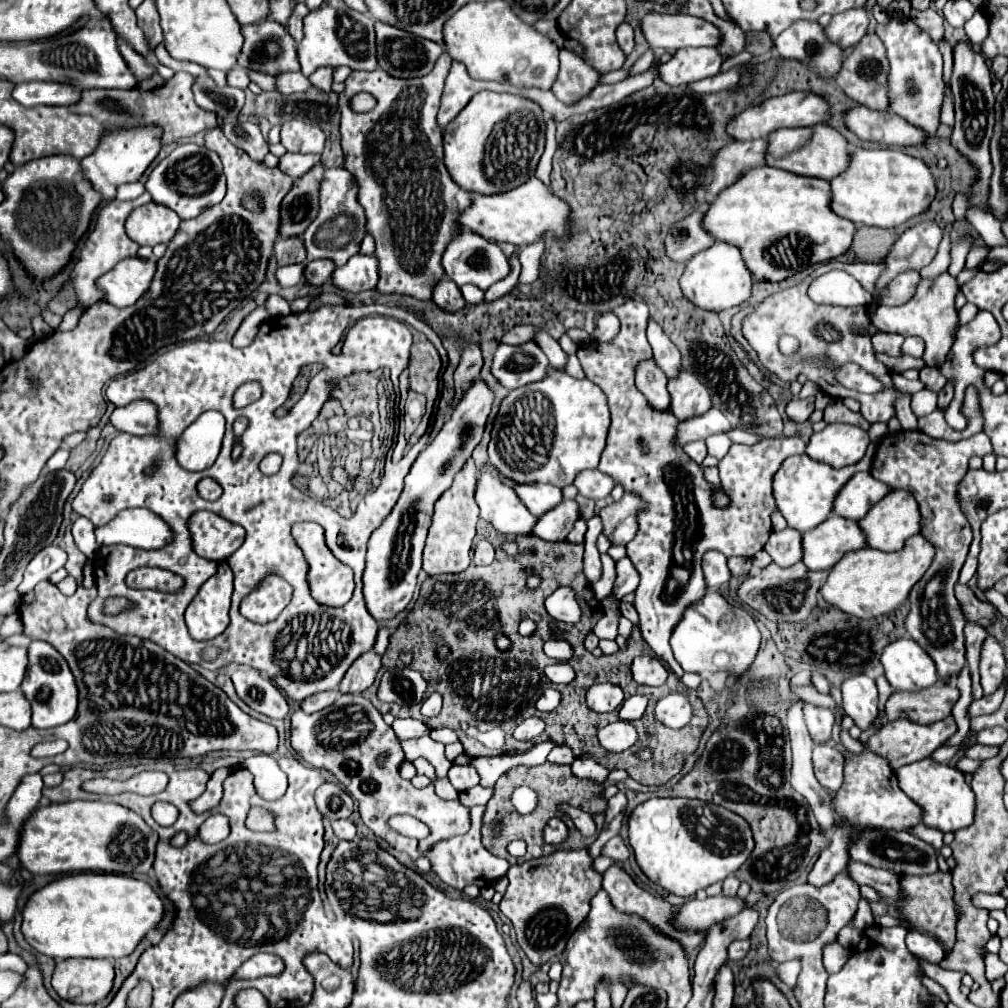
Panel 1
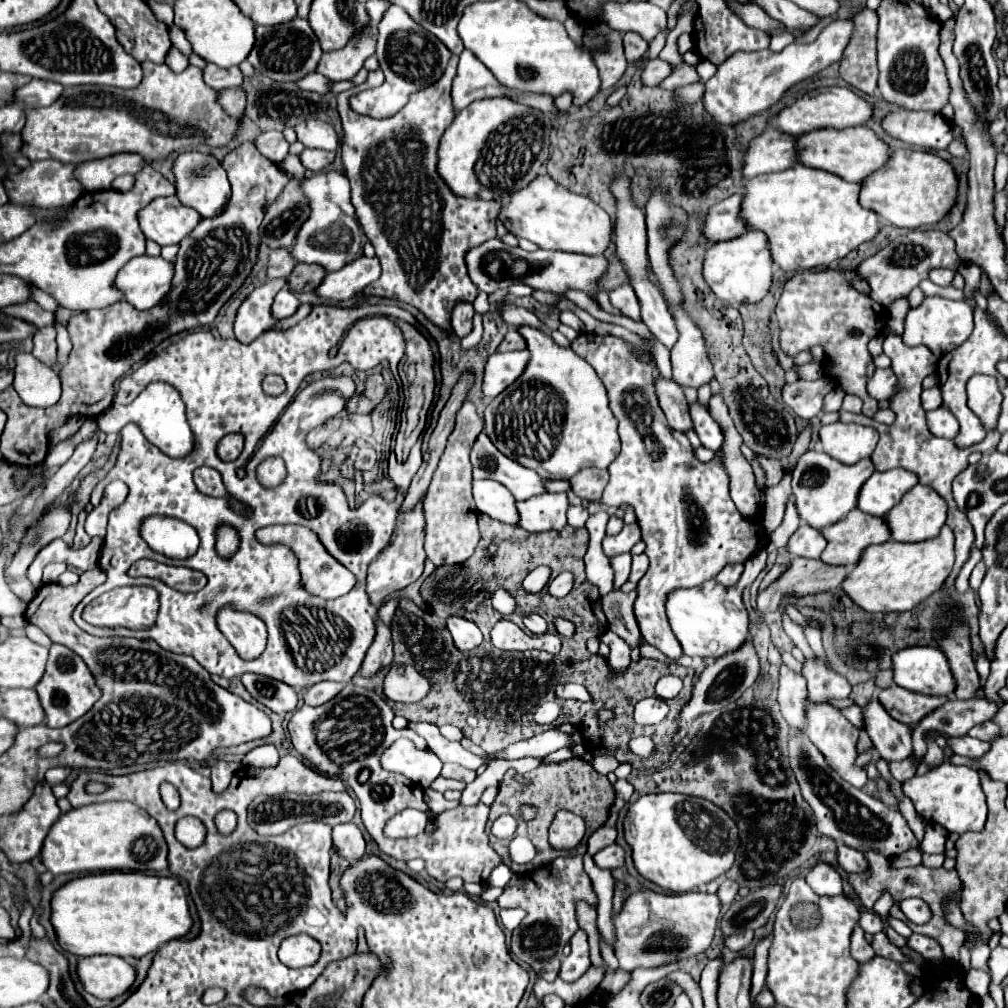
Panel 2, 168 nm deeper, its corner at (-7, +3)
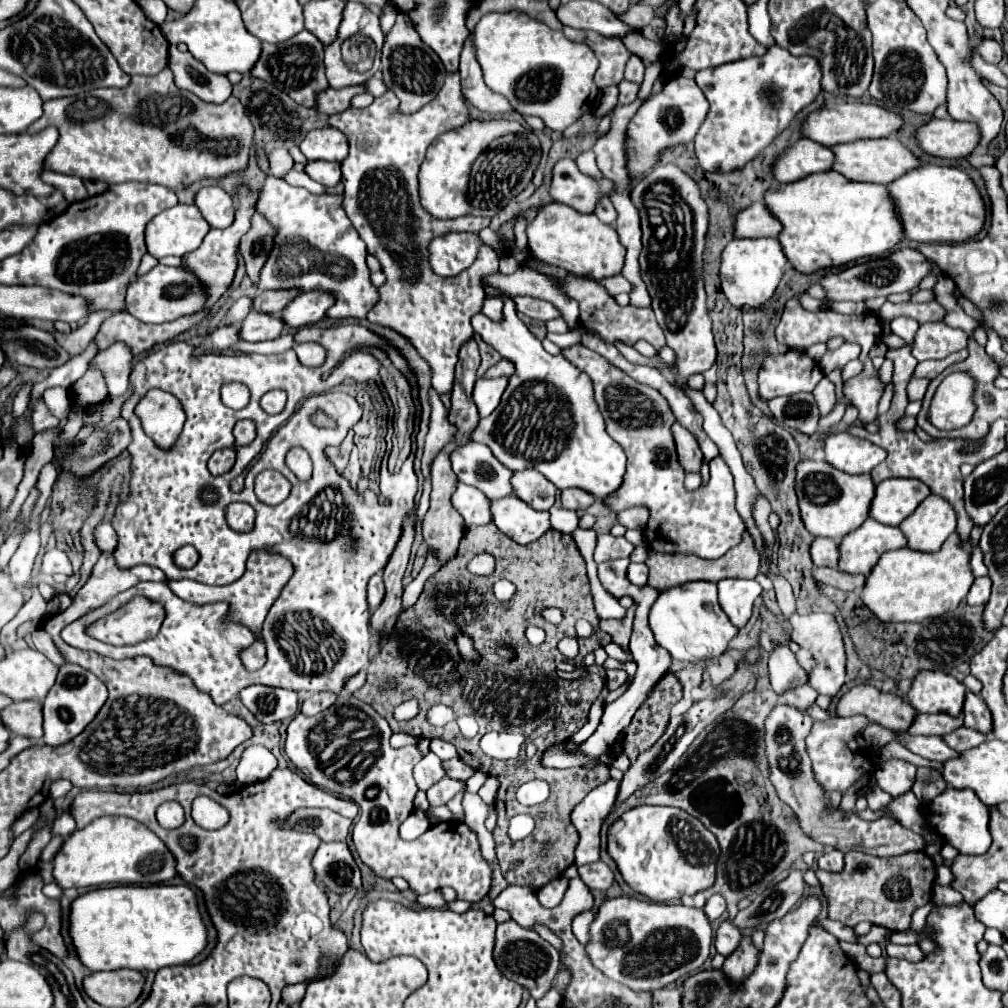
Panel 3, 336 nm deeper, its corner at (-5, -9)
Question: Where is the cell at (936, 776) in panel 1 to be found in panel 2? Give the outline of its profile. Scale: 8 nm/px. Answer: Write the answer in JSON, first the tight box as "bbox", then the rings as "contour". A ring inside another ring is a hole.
{"bbox":[902,762,986,832],"contour":[[[942,762],[934,770],[924,776],[914,776],[902,782],[902,792],[908,796],[916,808],[916,812],[930,824],[952,824],[952,832],[980,832],[986,822],[986,796],[980,788],[978,772],[966,766],[954,766],[950,762]]]}

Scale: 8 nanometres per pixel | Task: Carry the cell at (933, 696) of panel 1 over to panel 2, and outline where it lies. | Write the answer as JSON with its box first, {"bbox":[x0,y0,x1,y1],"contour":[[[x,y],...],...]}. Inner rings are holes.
{"bbox":[878,686,948,724],"contour":[[[890,686],[880,692],[878,700],[884,704],[886,712],[902,724],[918,724],[924,716],[948,702],[946,696],[924,696],[918,692],[908,692],[900,686]]]}

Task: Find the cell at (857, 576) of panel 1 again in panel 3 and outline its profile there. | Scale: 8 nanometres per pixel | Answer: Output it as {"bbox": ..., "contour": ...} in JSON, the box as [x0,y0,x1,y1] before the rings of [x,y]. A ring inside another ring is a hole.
{"bbox":[860,532,972,622],"contour":[[[954,532],[938,552],[902,548],[882,554],[868,574],[860,598],[882,622],[922,622],[930,616],[942,616],[942,612],[948,612],[950,608],[958,608],[972,582],[970,552]]]}

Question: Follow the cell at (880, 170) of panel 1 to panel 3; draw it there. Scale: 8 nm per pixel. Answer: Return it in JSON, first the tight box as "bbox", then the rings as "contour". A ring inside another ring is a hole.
{"bbox":[888,164,986,242],"contour":[[[922,164],[888,186],[896,200],[904,234],[914,242],[964,242],[974,238],[986,222],[986,204],[980,188],[960,168]]]}

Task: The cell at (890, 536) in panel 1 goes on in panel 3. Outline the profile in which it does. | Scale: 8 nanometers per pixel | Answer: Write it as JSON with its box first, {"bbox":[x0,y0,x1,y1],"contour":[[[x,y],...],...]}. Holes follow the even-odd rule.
{"bbox":[900,496,956,552],"contour":[[[928,496],[916,512],[900,524],[908,546],[922,552],[938,552],[944,540],[956,530],[956,512],[942,496]]]}

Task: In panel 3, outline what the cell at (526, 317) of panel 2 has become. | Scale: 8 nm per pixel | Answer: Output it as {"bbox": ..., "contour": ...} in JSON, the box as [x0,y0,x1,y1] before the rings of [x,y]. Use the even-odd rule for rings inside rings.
{"bbox":[482,298,502,320],"contour":[[[486,298],[482,312],[492,320],[500,320],[502,318],[502,300],[500,298]]]}

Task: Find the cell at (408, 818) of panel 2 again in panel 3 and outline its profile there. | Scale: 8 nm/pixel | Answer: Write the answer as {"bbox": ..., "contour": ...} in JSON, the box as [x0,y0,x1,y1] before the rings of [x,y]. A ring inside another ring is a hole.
{"bbox":[400,810,430,840],"contour":[[[414,810],[414,812],[402,822],[402,826],[400,826],[400,836],[402,836],[404,840],[414,840],[414,838],[422,836],[428,828],[430,828],[430,822],[428,822],[426,814],[420,812],[420,810]]]}

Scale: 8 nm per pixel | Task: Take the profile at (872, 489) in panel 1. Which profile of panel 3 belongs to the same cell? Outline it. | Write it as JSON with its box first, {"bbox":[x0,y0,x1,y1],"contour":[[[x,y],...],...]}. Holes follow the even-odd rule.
{"bbox":[870,478,930,526],"contour":[[[890,478],[876,486],[870,516],[882,524],[898,526],[906,520],[918,504],[930,496],[930,488],[914,478]]]}

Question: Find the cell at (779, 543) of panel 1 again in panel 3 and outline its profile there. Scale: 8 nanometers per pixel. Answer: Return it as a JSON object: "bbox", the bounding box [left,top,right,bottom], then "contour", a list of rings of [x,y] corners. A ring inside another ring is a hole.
{"bbox":[810,538,840,566],"contour":[[[816,538],[812,542],[810,554],[816,566],[836,566],[840,560],[840,542],[834,538]]]}

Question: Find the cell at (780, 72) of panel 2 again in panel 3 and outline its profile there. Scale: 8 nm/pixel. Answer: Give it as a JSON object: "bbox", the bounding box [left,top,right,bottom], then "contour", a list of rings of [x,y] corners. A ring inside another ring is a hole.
{"bbox":[694,46,822,172],"contour":[[[770,46],[764,56],[750,56],[722,68],[696,72],[696,84],[704,92],[710,110],[702,122],[694,150],[698,164],[708,172],[734,172],[754,160],[774,138],[784,132],[794,116],[820,94],[822,72],[812,56],[792,56],[780,46]]]}

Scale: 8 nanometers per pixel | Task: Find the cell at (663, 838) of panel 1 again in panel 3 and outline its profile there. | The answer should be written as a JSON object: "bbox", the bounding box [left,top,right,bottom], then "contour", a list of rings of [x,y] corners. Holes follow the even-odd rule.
{"bbox":[608,806,720,902],"contour":[[[636,806],[608,828],[608,854],[634,892],[654,902],[674,902],[684,894],[694,896],[714,884],[720,848],[714,834],[684,810]]]}

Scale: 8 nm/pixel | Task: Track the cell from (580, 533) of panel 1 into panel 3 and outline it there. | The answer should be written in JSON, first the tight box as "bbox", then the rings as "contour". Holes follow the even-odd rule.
{"bbox":[550,506,578,534],"contour":[[[560,506],[550,508],[550,524],[558,532],[570,534],[572,530],[578,528],[578,514],[574,510],[564,510]]]}

